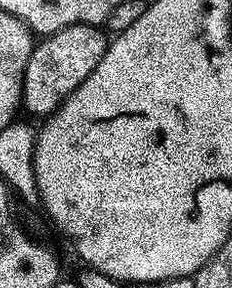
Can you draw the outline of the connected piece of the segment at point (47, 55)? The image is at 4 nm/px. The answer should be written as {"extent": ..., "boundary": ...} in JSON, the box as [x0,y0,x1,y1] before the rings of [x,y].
{"extent":[21,22,110,116],"boundary":[[[80,22],[74,26],[63,28],[54,34],[46,34],[34,45],[31,60],[27,60],[27,68],[23,76],[21,100],[23,110],[29,114],[48,116],[59,109],[63,100],[91,72],[95,72],[95,64],[103,60],[103,52],[109,47],[110,39],[105,38],[106,31],[99,26],[88,26]]]}

